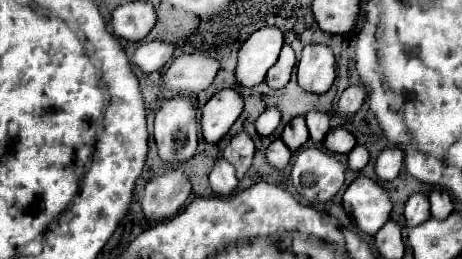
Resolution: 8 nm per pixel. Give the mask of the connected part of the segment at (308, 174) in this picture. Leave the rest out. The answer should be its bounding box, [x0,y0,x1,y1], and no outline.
[292,148,346,202]

